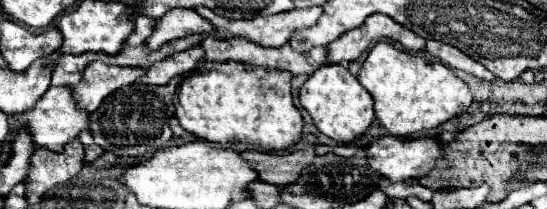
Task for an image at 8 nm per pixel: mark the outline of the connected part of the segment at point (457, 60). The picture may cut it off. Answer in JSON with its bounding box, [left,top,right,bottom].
[425,39,495,81]

